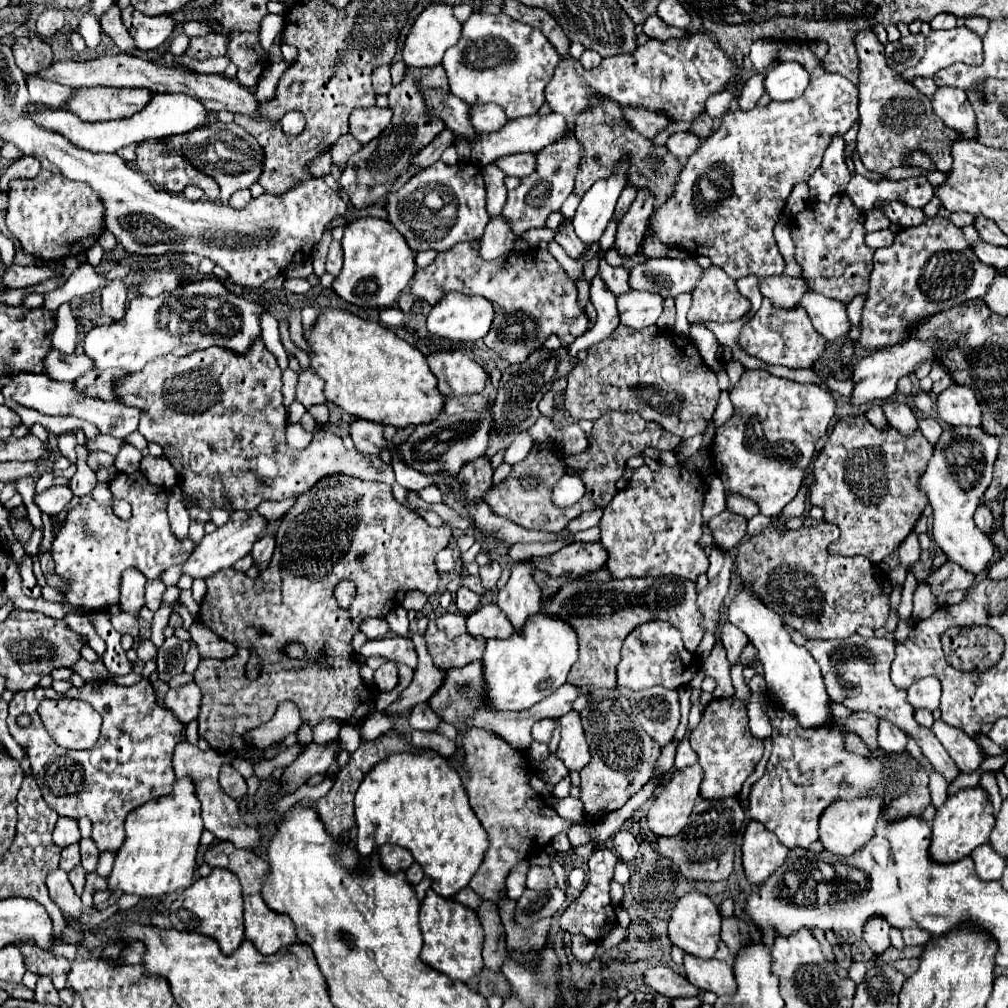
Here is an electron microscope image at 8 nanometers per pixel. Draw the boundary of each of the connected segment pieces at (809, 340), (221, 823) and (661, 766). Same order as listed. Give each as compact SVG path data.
M768 299L762 301L758 313L742 327L738 345L752 357L762 359L770 365L786 365L790 369L806 369L812 367L824 351L826 339L812 327L806 311L796 307L794 311L782 311L782 307L774 307Z
M180 741L174 749L174 771L176 771L176 777L182 779L182 777L188 777L194 781L196 785L196 795L198 795L198 801L202 803L202 819L204 819L204 827L214 833L216 839L220 841L232 841L236 847L248 847L252 849L258 839L260 839L260 833L246 825L240 817L240 811L238 811L238 803L236 799L232 799L230 795L226 795L218 783L218 771L220 771L220 765L230 761L228 757L222 757L218 751L210 749L210 751L202 751L198 749L198 745L192 745L188 741Z
M674 741L672 745L666 745L666 747L662 749L660 757L658 757L658 763L656 763L656 769L654 769L654 771L660 775L660 779L662 779L662 777L666 777L666 775L668 775L668 771L672 769L672 765L674 765L676 745L678 745L678 741Z

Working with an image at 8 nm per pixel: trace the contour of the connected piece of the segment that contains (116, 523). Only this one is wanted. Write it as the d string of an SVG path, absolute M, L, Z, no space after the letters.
M134 471L130 475L118 473L114 477L112 493L114 499L124 499L132 505L132 517L128 521L118 519L110 507L98 507L94 501L90 501L90 505L78 503L66 513L66 521L56 535L58 549L64 541L62 559L72 565L72 583L76 583L76 591L72 591L68 601L88 611L106 611L118 603L118 583L124 569L136 567L146 575L146 579L154 579L168 567L182 565L194 551L194 541L178 539L172 533L166 513L166 493L148 483L142 471Z

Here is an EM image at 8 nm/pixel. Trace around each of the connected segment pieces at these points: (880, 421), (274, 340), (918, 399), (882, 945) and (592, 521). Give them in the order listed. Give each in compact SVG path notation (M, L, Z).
M876 403L870 405L870 409L866 411L866 417L868 417L870 423L874 423L876 427L886 427L886 425L888 425L888 421L884 419L884 413L882 413L880 405L876 405Z
M272 313L262 315L262 339L264 339L268 351L276 355L280 369L286 369L286 367L288 367L288 353L286 353L286 349L284 349L282 343L280 343L276 319L278 319L278 317L274 317Z
M919 392L914 397L915 407L923 414L927 414L934 408L931 397L925 392Z
M868 919L864 933L862 933L862 939L868 943L868 947L876 955L880 955L890 947L888 933L890 933L890 923L886 923L884 919Z
M596 507L596 509L592 509L592 511L588 511L588 513L582 513L580 517L576 517L576 519L566 527L566 531L574 533L574 531L582 531L582 529L596 527L596 525L600 523L600 519L602 519L602 513L604 513L604 507Z

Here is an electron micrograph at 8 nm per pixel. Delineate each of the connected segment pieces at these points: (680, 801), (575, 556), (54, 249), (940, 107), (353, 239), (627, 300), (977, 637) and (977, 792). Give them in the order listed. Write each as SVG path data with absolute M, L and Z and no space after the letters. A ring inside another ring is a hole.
M698 763L670 775L648 811L648 827L654 835L678 835L686 827L700 795L700 783L702 767Z
M570 543L560 551L546 557L532 557L540 571L558 577L562 573L570 573L574 577L586 575L590 571L598 571L606 563L606 549L602 543Z
M40 171L36 179L10 181L10 205L6 227L20 245L40 259L62 259L88 251L102 233L104 209L100 199L80 181L68 181L62 175Z
M938 87L930 97L934 113L952 129L964 133L966 139L976 139L978 129L974 121L972 105L964 91L954 87Z
M360 217L348 223L342 237L342 249L344 267L334 279L332 289L342 299L358 307L390 307L416 273L416 253L406 247L406 239L402 239L402 235L390 227L388 219Z
M630 291L618 297L620 323L632 329L654 325L664 311L664 297L652 291Z
M952 627L942 635L946 661L962 671L984 671L996 665L1004 651L1004 639L990 627Z
M980 785L960 789L956 795L950 795L946 803L938 809L932 821L932 845L930 855L934 861L950 863L960 861L970 855L978 845L988 843L990 831L994 827L994 807L990 807L990 795L982 791Z

